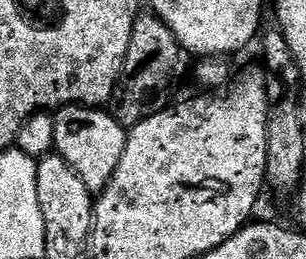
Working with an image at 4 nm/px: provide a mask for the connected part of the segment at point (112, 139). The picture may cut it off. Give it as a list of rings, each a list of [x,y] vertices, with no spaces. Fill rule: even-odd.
[[[63,106],[54,114],[56,136],[53,153],[59,154],[78,173],[91,192],[105,190],[126,147],[127,127],[122,127],[112,115],[104,111],[92,106]]]

